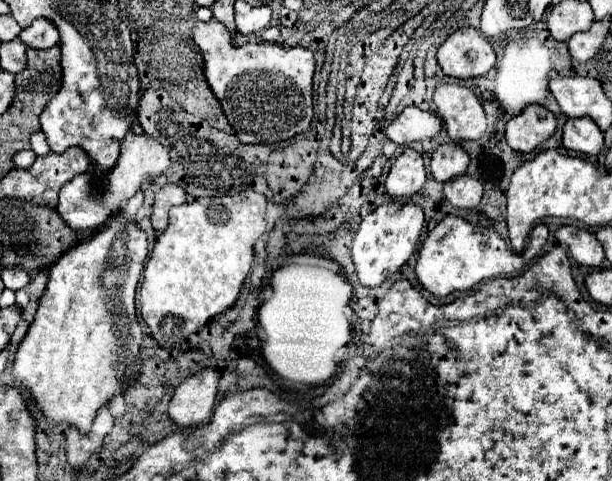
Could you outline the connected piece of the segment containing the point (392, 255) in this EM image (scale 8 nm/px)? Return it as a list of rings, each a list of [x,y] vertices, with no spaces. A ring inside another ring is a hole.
[[[385,203],[363,217],[359,231],[353,239],[353,263],[359,281],[365,287],[379,287],[387,277],[391,277],[415,251],[423,229],[423,209],[415,203]]]

